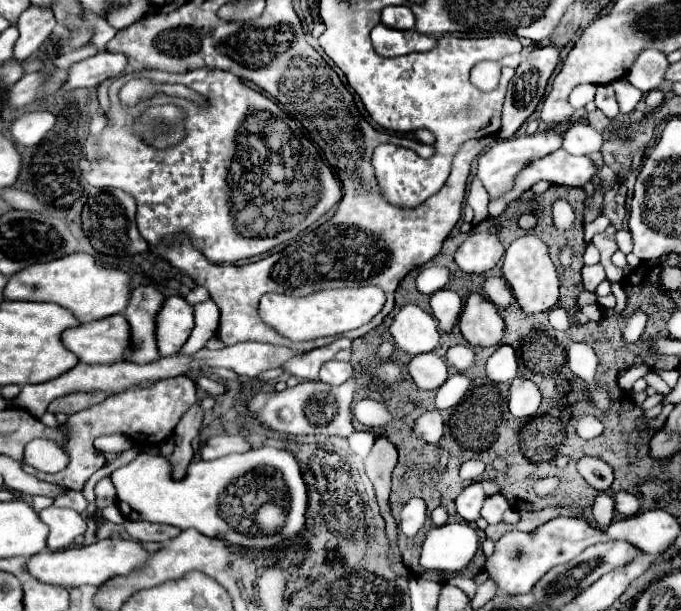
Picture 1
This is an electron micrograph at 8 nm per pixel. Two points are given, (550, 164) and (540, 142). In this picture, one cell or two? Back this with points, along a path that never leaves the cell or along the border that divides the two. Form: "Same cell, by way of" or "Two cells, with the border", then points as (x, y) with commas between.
Two cells, with the border (491, 199), (500, 198), (506, 192), (510, 192), (514, 178), (531, 161), (542, 159), (545, 155), (550, 155), (553, 151), (562, 148)

